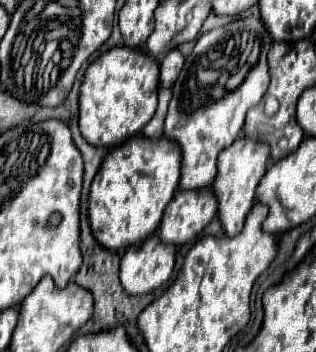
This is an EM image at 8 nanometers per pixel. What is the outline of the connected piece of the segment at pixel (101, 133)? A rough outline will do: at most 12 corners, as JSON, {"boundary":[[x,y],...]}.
{"boundary":[[127,46],[89,64],[79,128],[119,146],[153,118],[159,64]]}

